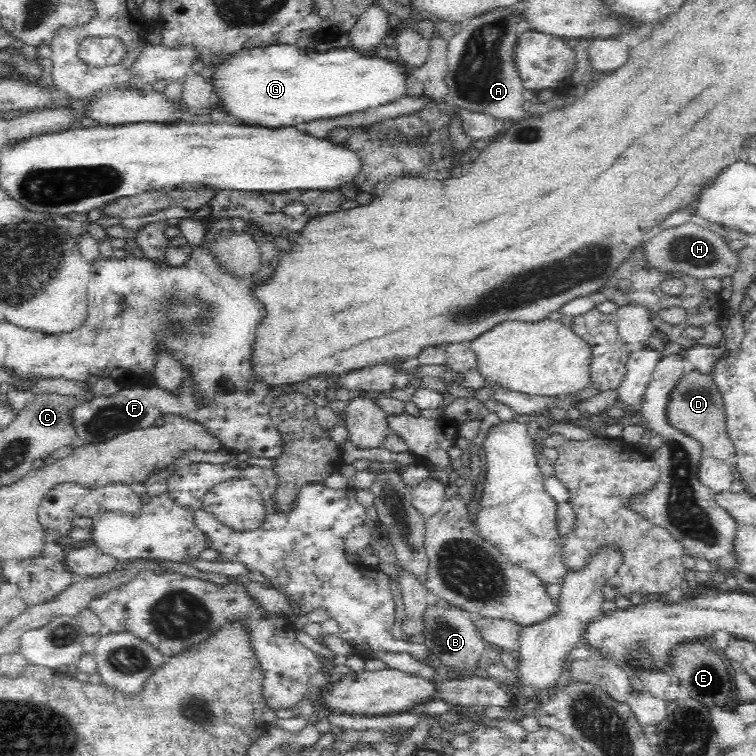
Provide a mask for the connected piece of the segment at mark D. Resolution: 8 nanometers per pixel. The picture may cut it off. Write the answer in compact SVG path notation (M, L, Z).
M696 370L685 374L675 390L672 390L667 410L668 423L696 439L702 445L704 456L733 461L735 446L727 434L724 402L713 382L712 374L699 374Z

